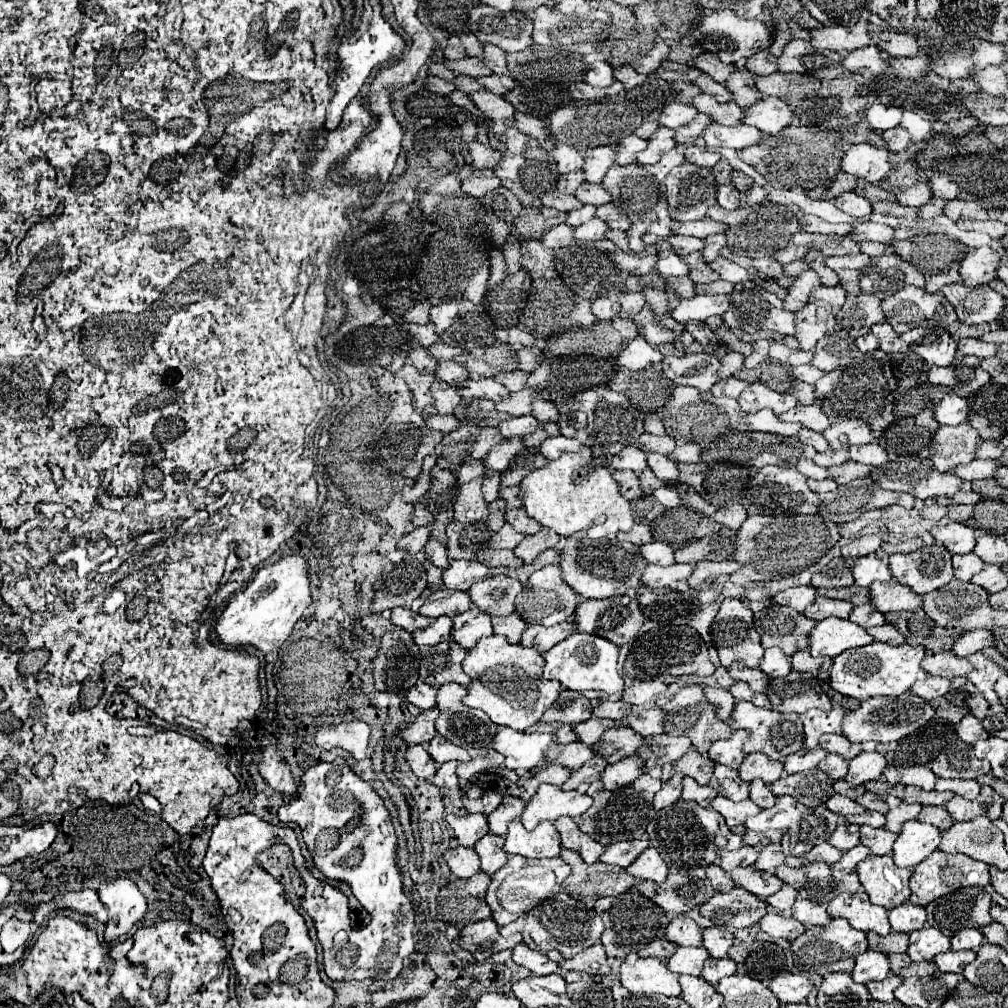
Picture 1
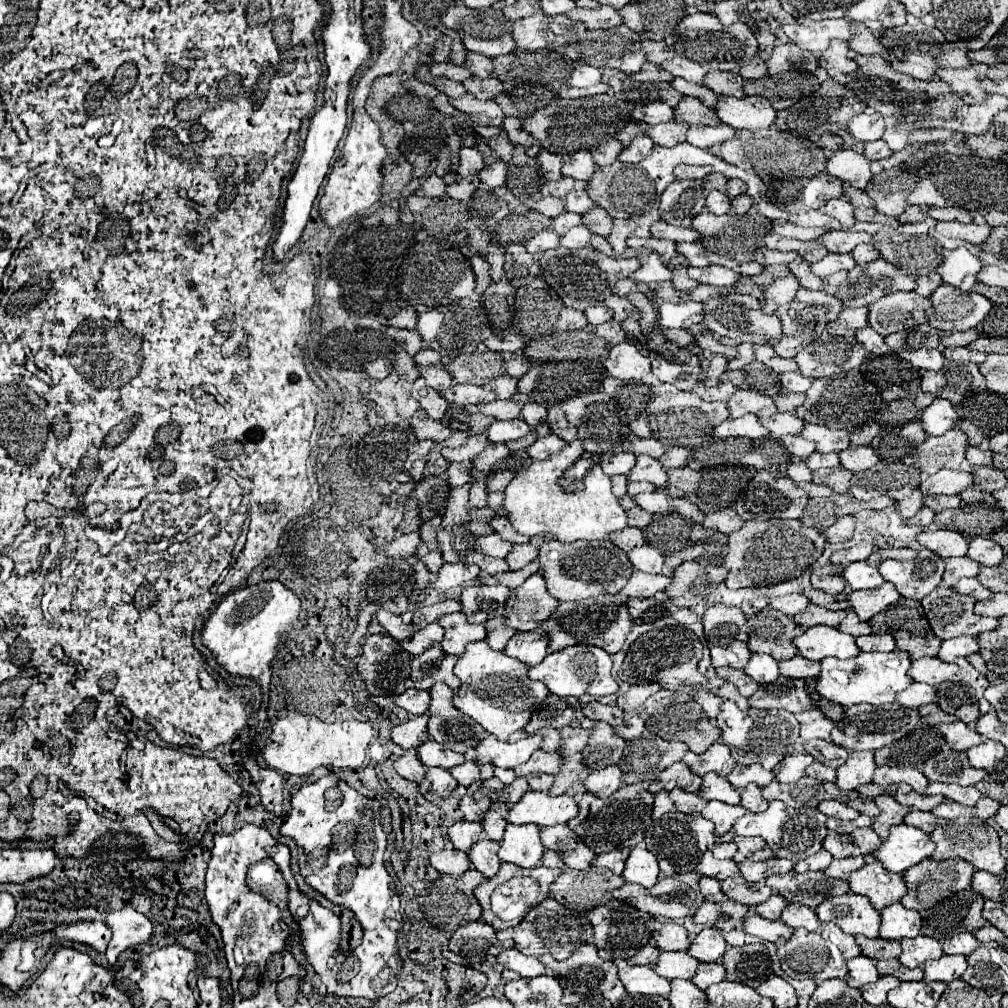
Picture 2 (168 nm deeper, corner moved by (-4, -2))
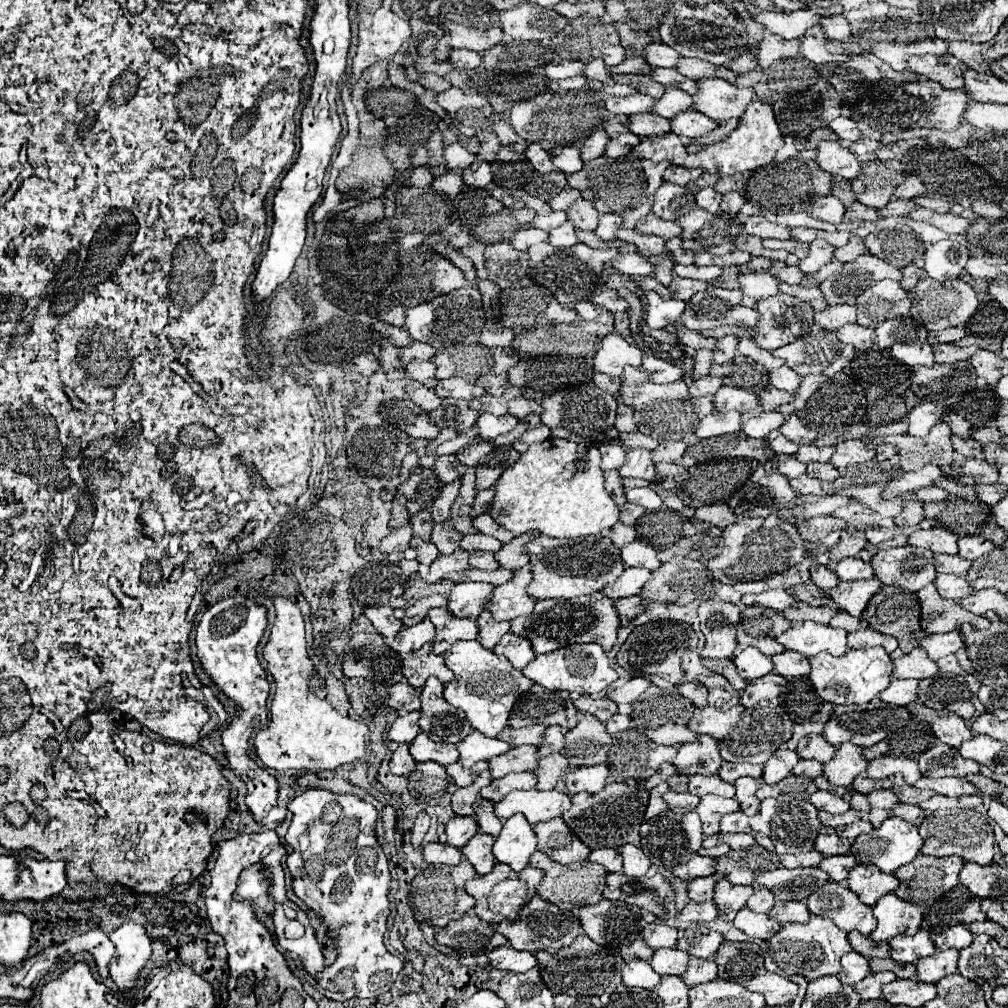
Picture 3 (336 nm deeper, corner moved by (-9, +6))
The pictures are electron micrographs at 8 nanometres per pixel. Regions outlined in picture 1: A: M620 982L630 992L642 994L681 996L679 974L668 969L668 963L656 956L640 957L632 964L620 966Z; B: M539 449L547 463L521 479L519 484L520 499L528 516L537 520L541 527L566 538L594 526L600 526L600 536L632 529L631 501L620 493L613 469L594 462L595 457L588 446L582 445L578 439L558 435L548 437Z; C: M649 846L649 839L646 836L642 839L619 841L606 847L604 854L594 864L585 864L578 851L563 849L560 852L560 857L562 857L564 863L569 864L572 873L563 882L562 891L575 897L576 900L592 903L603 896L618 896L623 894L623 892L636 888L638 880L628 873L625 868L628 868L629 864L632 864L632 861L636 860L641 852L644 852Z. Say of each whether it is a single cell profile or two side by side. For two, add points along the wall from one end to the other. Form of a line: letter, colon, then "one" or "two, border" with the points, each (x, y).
A: one
B: two, border (583, 446), (575, 452), (565, 452), (557, 458), (547, 461)
C: two, border (599, 861), (617, 864), (624, 868)

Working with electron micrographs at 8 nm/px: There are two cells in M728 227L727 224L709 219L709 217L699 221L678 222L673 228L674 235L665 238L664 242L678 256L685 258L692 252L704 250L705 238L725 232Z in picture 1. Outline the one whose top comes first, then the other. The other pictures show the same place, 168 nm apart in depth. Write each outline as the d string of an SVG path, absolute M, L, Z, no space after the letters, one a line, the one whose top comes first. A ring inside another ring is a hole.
M707 217L699 221L678 222L673 228L673 233L674 235L693 236L695 238L709 238L712 235L725 232L728 227L727 224Z
M672 235L665 238L668 248L676 252L682 258L688 257L690 253L704 250L705 238L695 238L693 236Z

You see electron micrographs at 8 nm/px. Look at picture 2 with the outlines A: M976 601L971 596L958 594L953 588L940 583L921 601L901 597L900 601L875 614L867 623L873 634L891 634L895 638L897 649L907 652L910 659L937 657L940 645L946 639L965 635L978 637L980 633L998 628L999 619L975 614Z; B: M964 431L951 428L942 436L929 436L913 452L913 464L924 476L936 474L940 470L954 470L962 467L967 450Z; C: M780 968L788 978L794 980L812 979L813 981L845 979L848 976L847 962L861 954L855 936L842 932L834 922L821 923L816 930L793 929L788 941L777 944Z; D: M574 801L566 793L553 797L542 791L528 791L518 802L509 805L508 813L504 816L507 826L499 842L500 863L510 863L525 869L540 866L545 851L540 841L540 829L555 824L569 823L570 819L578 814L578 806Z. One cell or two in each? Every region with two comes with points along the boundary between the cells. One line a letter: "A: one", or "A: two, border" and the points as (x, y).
A: two, border (921, 601), (921, 608), (929, 626), (933, 633), (942, 641)
B: one
C: one
D: two, border (507, 823), (531, 823), (540, 828)

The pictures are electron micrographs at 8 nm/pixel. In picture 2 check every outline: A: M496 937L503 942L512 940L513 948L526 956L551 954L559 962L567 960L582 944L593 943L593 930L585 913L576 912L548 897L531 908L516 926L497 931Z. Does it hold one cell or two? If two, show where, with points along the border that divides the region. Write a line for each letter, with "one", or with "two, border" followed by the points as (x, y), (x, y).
A: one

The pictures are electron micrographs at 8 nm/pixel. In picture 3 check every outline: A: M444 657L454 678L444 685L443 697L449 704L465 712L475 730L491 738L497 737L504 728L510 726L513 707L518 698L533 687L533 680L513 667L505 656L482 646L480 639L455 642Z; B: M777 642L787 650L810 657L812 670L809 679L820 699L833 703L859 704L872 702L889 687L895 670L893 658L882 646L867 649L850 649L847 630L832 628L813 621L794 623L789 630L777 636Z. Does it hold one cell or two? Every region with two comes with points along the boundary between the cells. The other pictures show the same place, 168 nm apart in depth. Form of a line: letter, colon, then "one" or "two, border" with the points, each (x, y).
A: one
B: two, border (850, 649), (839, 656), (833, 655), (828, 651), (821, 651), (810, 657)

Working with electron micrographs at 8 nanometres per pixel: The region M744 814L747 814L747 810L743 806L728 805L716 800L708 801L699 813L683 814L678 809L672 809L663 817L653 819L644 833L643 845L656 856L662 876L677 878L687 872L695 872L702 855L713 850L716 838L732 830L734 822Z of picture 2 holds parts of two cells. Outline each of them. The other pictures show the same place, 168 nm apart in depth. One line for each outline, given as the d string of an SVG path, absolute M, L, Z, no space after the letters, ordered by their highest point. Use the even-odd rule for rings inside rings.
M711 800L708 801L706 807L699 814L708 821L713 822L714 834L719 837L732 830L734 822L747 814L747 810L743 806L728 805L725 802Z
M672 809L663 814L663 817L653 819L644 833L643 845L653 856L656 856L662 876L677 878L687 872L695 872L702 855L706 851L713 850L717 843L716 838L713 822L699 813L683 814L678 809Z

